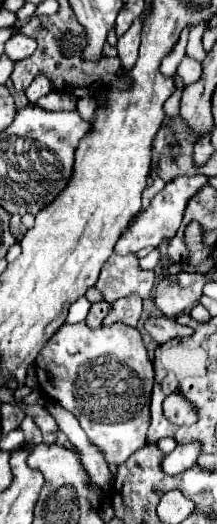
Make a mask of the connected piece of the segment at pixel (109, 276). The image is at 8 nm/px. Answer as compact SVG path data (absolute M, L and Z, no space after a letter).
M112 255L100 271L100 279L96 287L102 291L104 301L114 303L120 297L128 297L132 293L140 295L142 299L150 299L154 289L154 271L144 271L138 263L136 255L118 257Z

